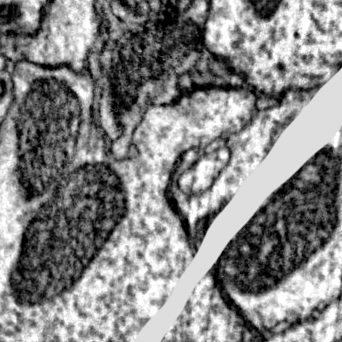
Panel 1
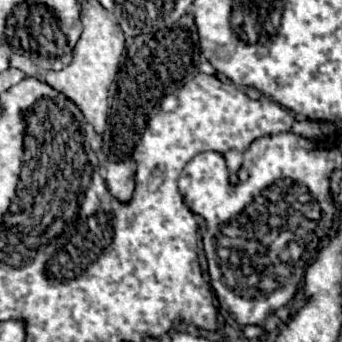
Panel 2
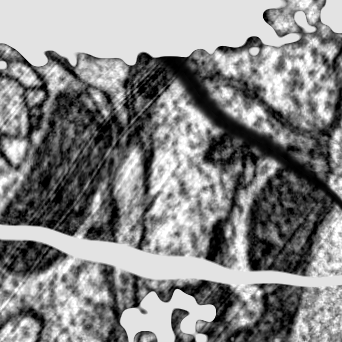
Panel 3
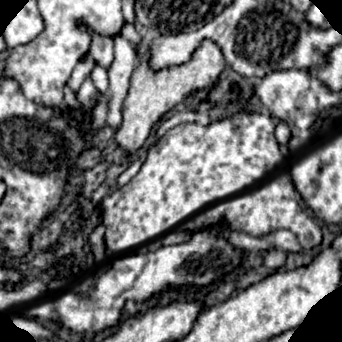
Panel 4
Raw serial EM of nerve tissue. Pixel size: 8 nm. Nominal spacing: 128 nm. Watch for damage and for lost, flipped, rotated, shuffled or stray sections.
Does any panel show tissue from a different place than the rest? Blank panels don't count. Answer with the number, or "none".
none

